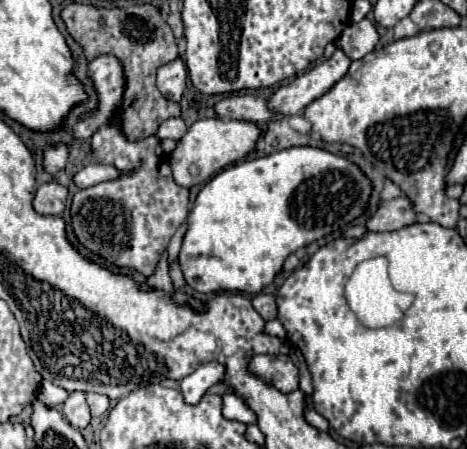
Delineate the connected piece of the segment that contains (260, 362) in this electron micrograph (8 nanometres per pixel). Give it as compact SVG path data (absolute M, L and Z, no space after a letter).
M253 355L249 371L281 393L299 389L299 371L287 355Z

